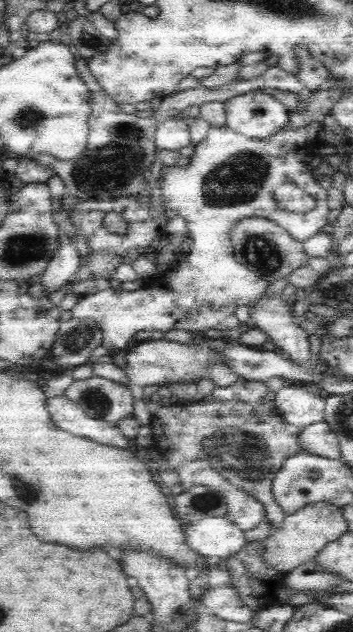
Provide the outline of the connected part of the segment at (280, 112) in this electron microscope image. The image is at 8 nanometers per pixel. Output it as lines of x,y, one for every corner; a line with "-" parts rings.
268,93
238,95
226,103
226,113
226,127
246,139
264,139
290,119
288,107

